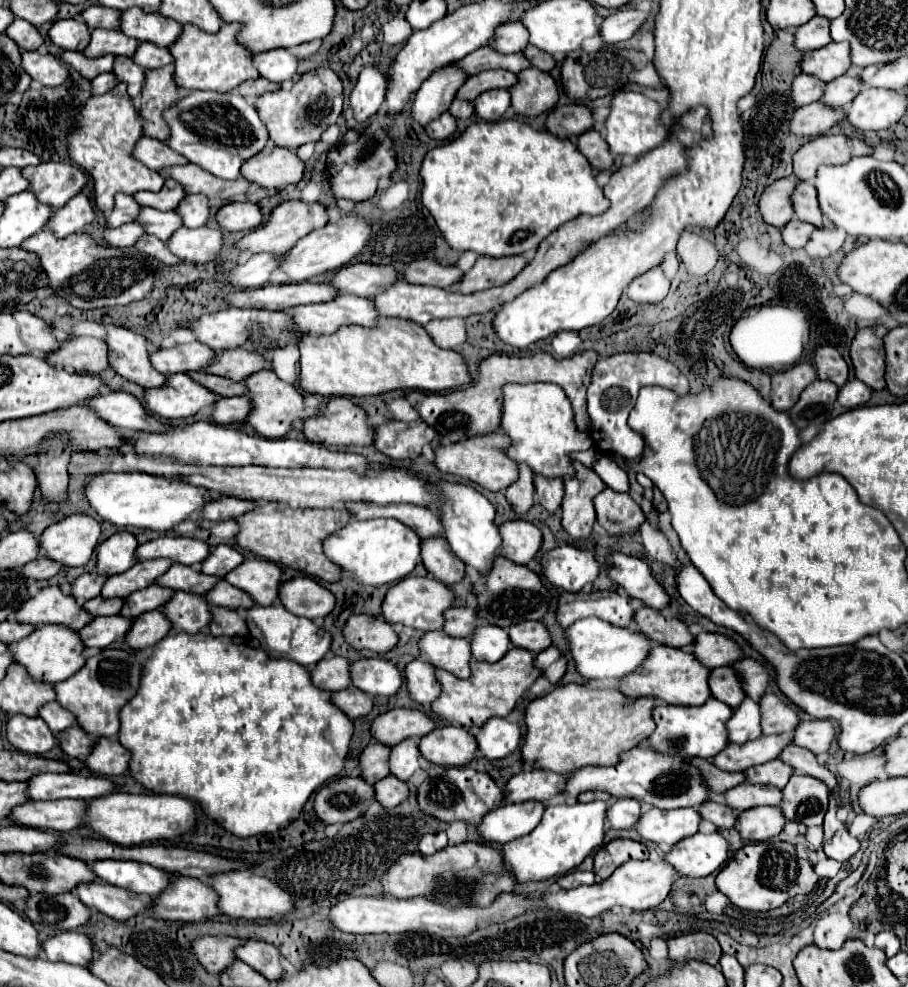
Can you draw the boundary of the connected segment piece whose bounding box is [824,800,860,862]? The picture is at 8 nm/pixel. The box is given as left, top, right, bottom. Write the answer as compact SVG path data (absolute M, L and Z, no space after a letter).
M830 802L830 808L824 816L824 854L838 862L846 862L850 856L856 854L860 842L848 834L844 822L836 818L836 802Z

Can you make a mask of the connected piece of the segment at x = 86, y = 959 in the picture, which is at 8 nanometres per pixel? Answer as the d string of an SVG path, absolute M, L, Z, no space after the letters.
M62 932L44 940L44 954L52 962L70 962L86 968L94 958L94 946L82 932Z

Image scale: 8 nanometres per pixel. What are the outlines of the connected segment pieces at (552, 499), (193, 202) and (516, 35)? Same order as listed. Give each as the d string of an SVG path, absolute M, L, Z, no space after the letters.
M538 474L534 476L534 486L536 486L536 496L538 502L548 510L548 512L558 512L564 496L564 480L562 478L540 478Z
M202 194L184 196L184 200L180 200L180 204L178 204L178 208L174 212L180 214L182 226L186 226L186 228L200 228L200 226L206 224L206 220L210 216L208 198L204 198Z
M510 22L510 24L498 26L492 40L488 42L488 46L500 54L520 52L520 50L524 50L526 44L528 44L528 32L524 30L524 26L520 26L520 22Z

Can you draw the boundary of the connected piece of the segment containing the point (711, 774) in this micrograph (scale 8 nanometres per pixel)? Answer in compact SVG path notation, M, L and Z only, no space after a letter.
M694 758L692 764L696 764L700 768L700 774L704 778L704 784L706 788L712 792L712 794L724 794L726 790L738 786L744 782L744 774L742 772L736 772L736 774L730 774L730 772L724 772L720 768L716 768L712 764L712 760L704 760L704 758Z

